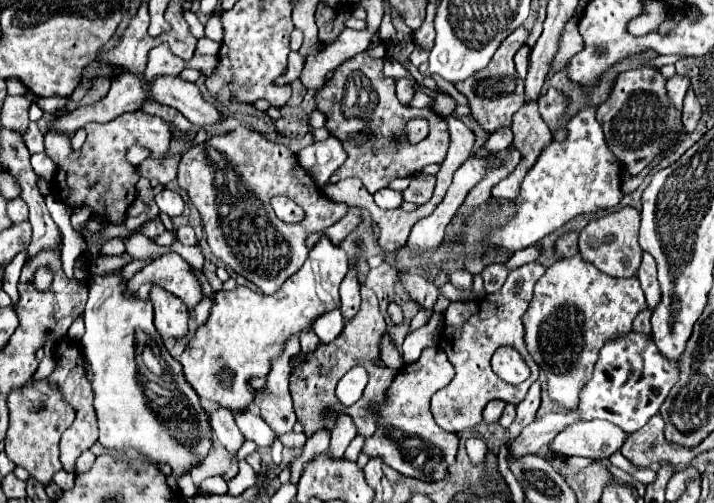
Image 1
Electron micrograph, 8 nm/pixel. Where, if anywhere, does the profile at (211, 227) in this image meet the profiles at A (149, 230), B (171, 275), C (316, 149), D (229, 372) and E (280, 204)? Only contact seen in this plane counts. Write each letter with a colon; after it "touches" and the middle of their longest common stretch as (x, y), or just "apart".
A: apart
B: apart
C: touches (307, 172)
D: touches (287, 278)
E: touches (295, 203)

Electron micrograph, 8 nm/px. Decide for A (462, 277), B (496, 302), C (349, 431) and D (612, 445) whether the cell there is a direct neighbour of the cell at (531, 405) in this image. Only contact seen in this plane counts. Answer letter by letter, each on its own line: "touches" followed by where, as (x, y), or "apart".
A: apart
B: touches (527, 392)
C: apart
D: apart

